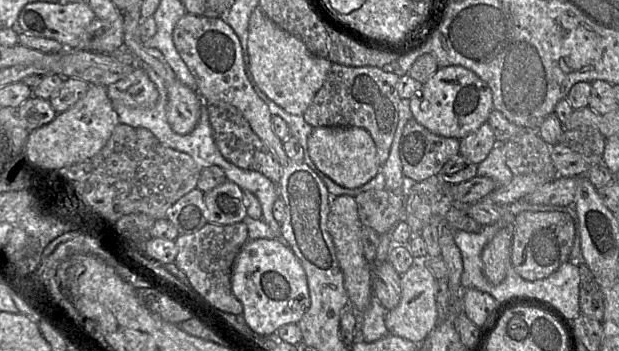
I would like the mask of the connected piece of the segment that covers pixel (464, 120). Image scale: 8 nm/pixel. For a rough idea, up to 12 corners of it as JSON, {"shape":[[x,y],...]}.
{"shape":[[459,65],[438,68],[409,100],[412,117],[457,139],[494,109],[488,84]]}

